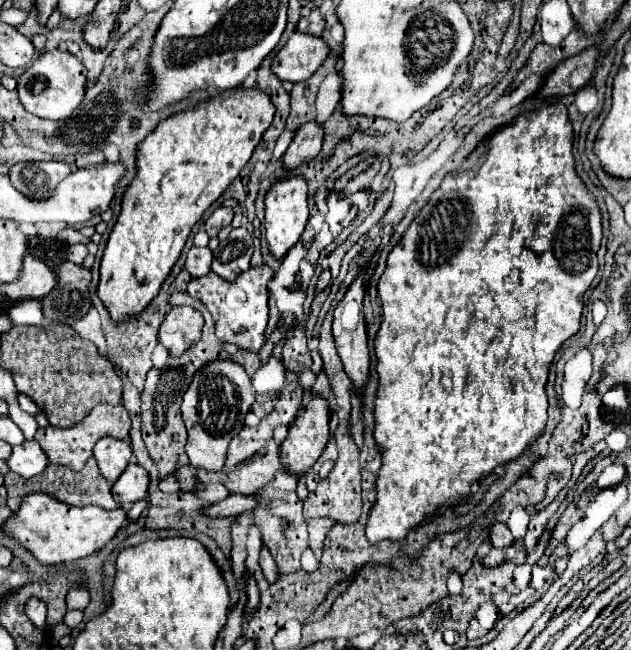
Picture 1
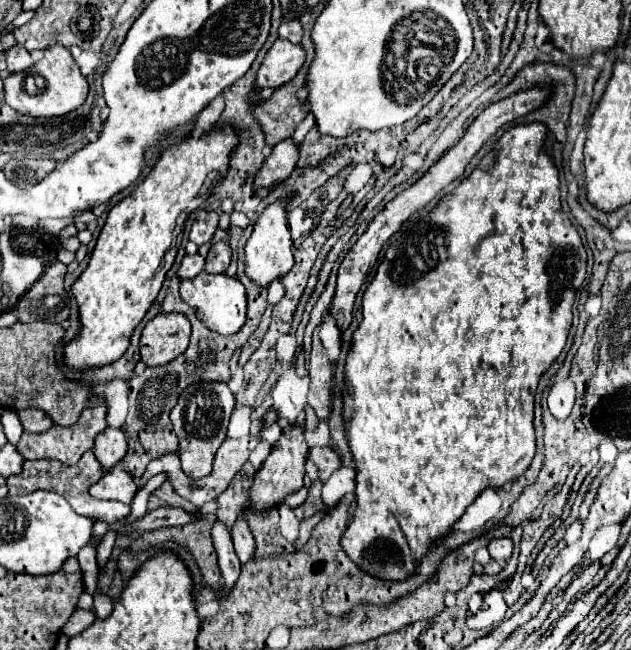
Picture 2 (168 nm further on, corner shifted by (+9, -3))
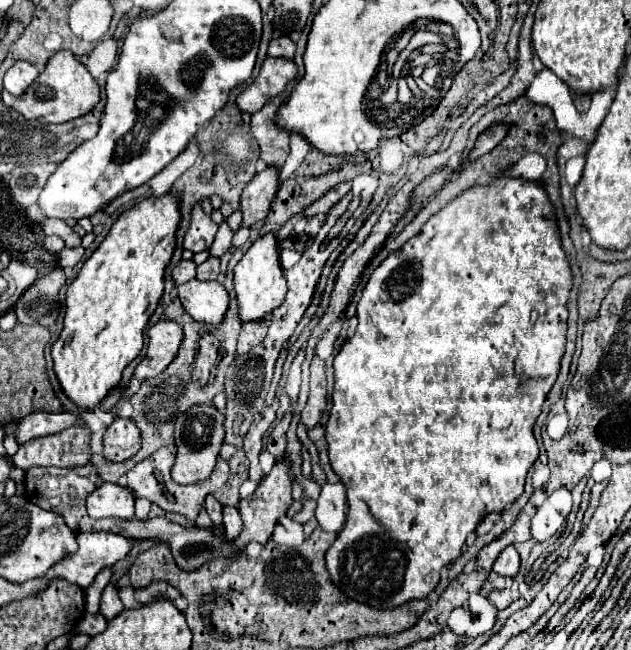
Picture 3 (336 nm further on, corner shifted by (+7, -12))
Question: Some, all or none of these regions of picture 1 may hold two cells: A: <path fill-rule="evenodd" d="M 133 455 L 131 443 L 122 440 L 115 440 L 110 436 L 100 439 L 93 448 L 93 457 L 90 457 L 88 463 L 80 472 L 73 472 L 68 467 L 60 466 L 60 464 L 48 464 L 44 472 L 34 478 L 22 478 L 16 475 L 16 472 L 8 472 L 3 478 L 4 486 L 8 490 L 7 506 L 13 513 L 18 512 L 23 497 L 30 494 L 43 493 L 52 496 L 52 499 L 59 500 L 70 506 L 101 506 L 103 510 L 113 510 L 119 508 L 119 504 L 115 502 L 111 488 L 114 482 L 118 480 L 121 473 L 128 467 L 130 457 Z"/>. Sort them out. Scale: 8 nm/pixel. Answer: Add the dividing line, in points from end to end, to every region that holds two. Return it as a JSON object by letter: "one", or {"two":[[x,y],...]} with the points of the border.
{"A":{"two":[[93,457],[99,473],[112,483]]}}

